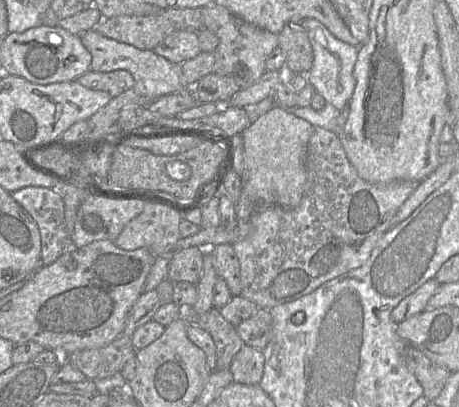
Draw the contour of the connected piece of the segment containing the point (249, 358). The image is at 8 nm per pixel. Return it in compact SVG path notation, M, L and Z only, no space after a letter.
M247 344L234 356L229 370L233 382L245 385L258 385L264 373L265 357L263 351Z

